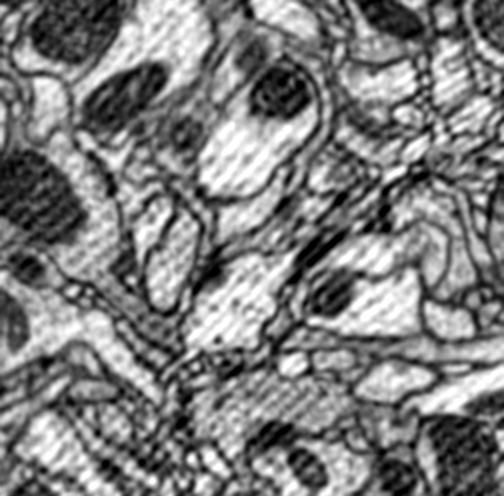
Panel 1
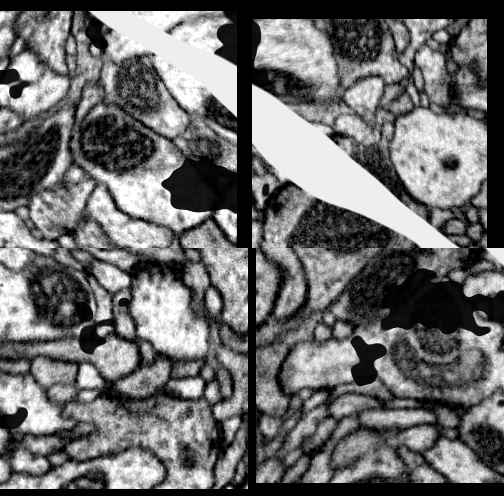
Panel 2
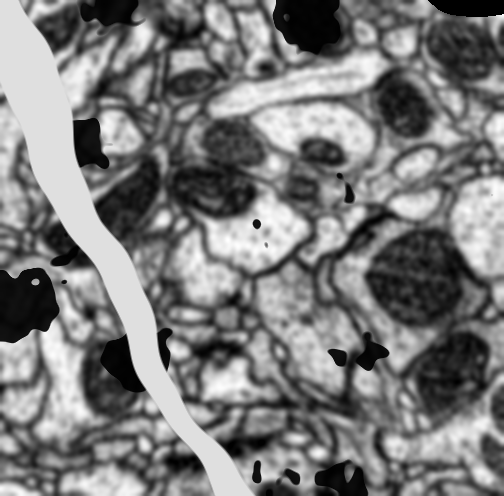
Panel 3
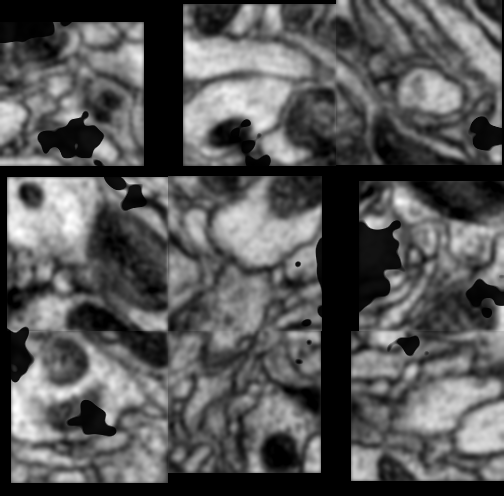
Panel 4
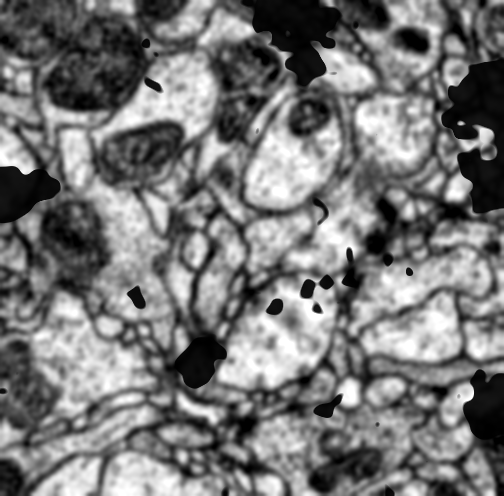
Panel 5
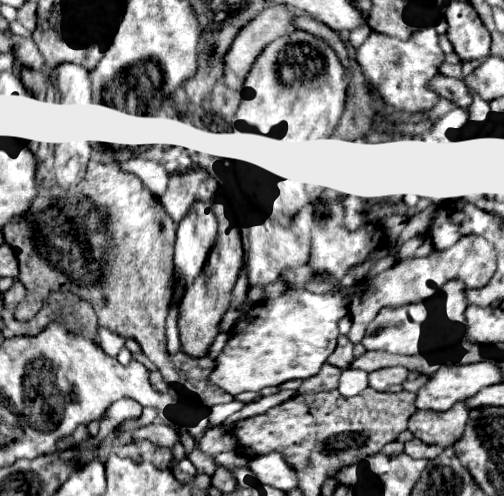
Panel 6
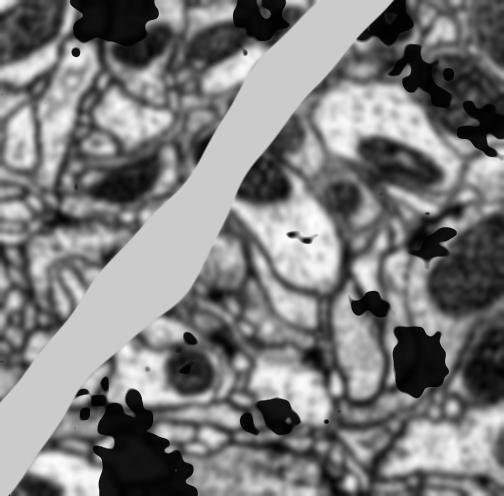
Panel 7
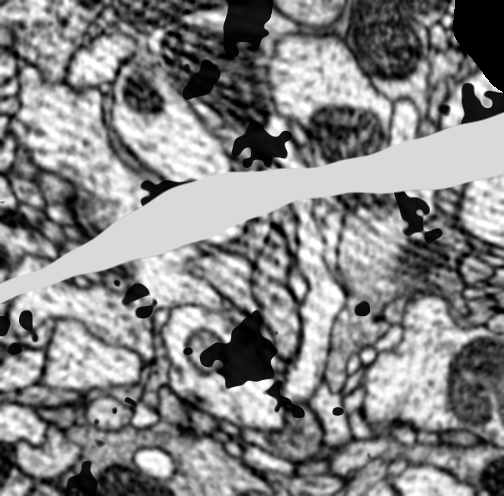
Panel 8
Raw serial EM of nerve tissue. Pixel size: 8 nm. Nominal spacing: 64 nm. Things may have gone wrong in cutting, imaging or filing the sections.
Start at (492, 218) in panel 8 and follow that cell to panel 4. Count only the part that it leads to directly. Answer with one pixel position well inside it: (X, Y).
(49, 196)

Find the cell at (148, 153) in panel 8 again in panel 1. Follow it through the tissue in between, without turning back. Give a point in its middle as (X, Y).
(265, 124)

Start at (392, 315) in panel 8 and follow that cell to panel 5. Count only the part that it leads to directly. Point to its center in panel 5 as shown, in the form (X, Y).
(93, 299)

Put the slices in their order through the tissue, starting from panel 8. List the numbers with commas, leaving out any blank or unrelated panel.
8, 5, 6, 1, 7, 2, 3, 4

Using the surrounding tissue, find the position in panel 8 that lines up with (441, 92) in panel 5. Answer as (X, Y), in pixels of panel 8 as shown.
(18, 82)

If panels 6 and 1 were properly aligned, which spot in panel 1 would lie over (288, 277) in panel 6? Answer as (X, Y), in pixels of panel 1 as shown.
(246, 235)

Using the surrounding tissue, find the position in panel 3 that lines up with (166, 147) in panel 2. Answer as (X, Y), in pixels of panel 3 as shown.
(263, 187)

